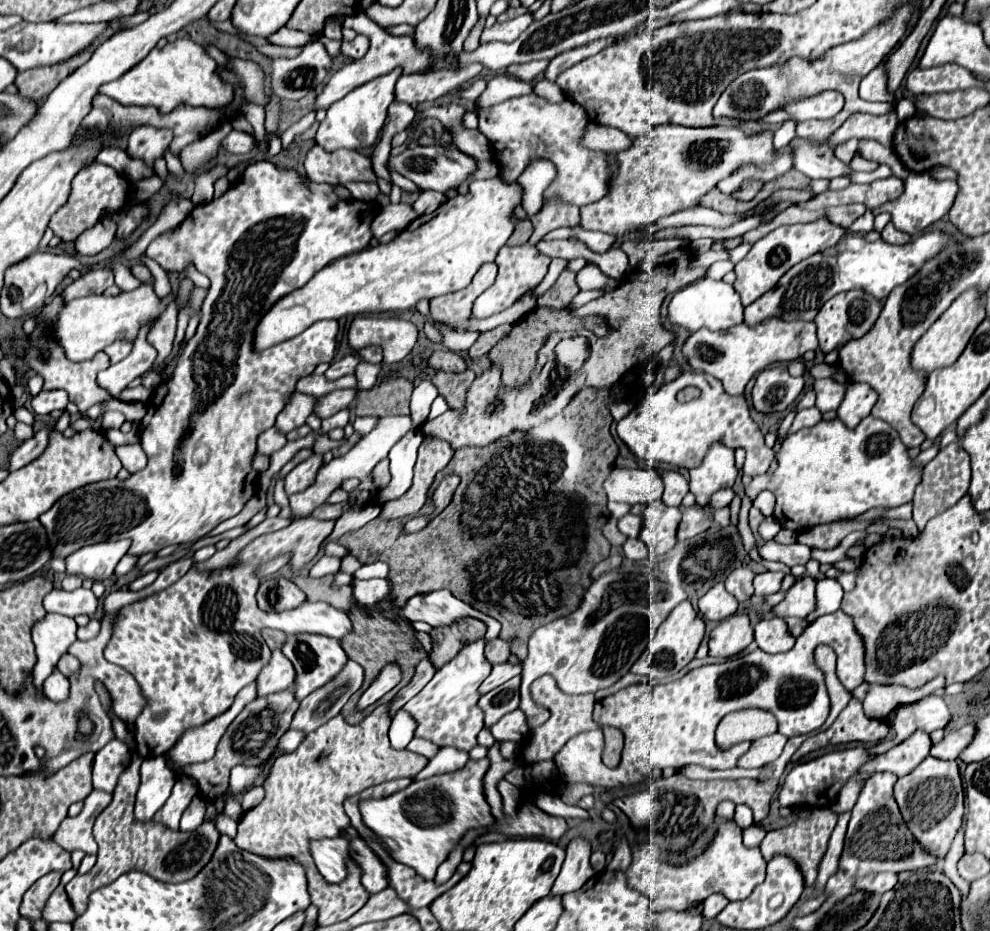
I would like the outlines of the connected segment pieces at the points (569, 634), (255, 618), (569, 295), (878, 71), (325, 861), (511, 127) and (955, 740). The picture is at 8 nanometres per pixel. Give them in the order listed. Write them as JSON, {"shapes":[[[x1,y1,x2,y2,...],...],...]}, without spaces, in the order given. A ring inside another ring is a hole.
{"shapes":[[[608,571,584,593,580,607,568,617,560,617,536,629,528,641,528,657,522,663,522,703,520,709,528,717,528,725,540,727,548,721,550,711,534,702,530,685,542,677,552,675,560,691,566,695,596,693,598,689,614,685,626,675,632,663,642,655,650,637,668,617,668,613,686,599,684,589,662,583,646,575,626,575]],[[300,519,290,527,254,539,238,557,238,563,222,569,200,573,190,569,182,579,178,579,168,589,146,597,144,601,136,601,126,605,120,611,118,623,114,627,114,635,104,649,106,661,120,665,126,669,138,683,146,705,142,713,136,717,136,747,144,759,164,755,184,733,188,727,198,727,218,715,222,715,234,701,236,693,258,677,262,667,270,661,270,649,262,643,262,629,274,627,284,633,318,633,334,639,342,639,352,631,352,621,346,613,334,609,328,603,304,603,296,609,286,611,260,611,256,605,256,591,260,579,254,577,254,569,258,563,264,563,276,555,292,553,292,573,299,574,318,553,322,541,332,533,334,521,318,521,318,519]],[[564,267,554,286,538,298,537,307,562,309,570,304,570,301,578,295,578,291,580,289,576,285,576,273]],[[878,65,872,69,860,83,860,97,864,101,884,101,892,103,892,95,888,93,888,75,886,67]],[[346,837,316,841,316,863,328,883,340,883,348,877,350,841]],[[530,93,492,107,480,107,476,113,480,119,480,133,486,135,500,157,498,175,502,181,514,183,532,159,546,159,554,163,556,179,544,191,544,201,554,201,558,197,560,203,584,207,608,195,610,181,618,167,614,159,616,153,582,147,582,137,590,123,582,105,576,105,570,99,550,103,542,97,538,99,536,93]],[[964,725,952,733,946,733,940,743,932,745,930,755,936,759,954,761,958,757,958,753,972,741,972,737,974,737,974,725]]]}

